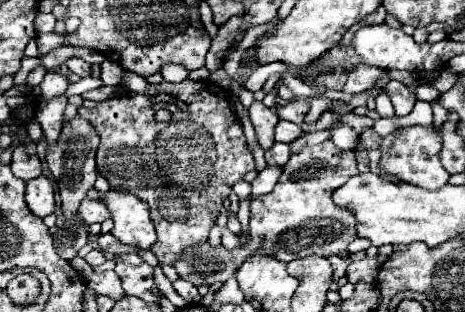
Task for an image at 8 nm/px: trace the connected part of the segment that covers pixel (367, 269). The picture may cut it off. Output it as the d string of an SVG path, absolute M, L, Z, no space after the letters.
M365 257L365 259L355 259L349 267L347 267L347 281L349 283L359 283L359 281L365 281L365 283L375 283L375 275L379 273L379 261L375 257Z

